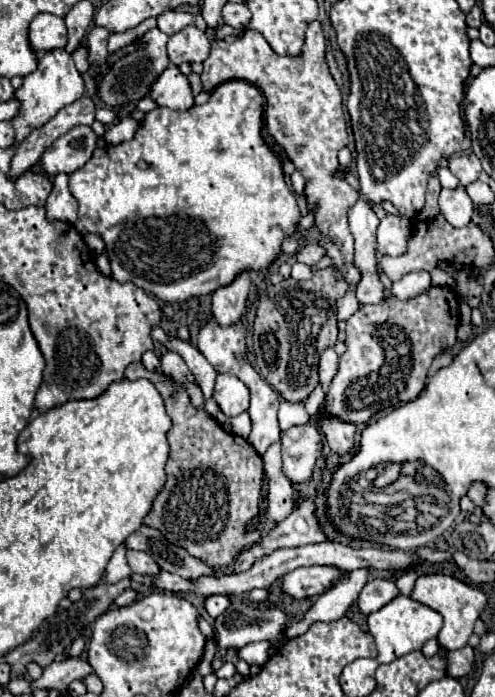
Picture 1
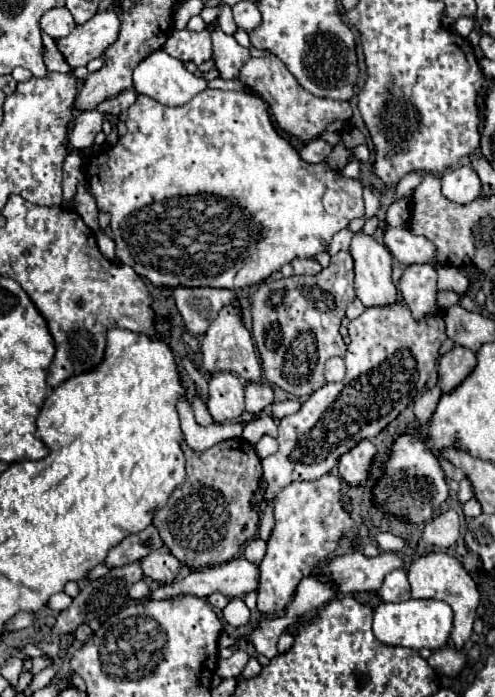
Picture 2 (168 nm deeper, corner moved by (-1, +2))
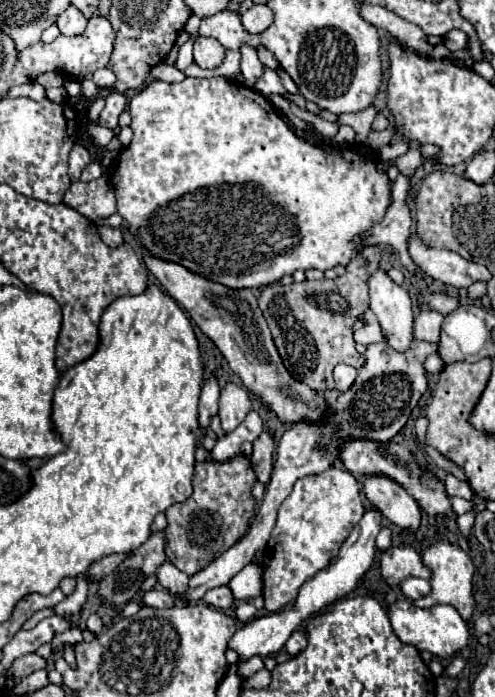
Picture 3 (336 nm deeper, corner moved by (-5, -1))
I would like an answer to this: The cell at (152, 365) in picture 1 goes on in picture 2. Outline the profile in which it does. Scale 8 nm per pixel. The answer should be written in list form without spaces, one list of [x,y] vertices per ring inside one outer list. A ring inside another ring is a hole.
[[[181,398],[177,402],[177,412],[179,412],[179,420],[181,420],[181,430],[185,434],[187,444],[193,450],[207,450],[213,444],[221,442],[221,440],[229,440],[229,438],[239,438],[243,432],[243,426],[253,422],[259,414],[253,412],[243,412],[239,418],[235,420],[227,420],[223,424],[211,424],[207,428],[199,426],[193,418],[193,412],[189,410],[189,402],[185,398]]]

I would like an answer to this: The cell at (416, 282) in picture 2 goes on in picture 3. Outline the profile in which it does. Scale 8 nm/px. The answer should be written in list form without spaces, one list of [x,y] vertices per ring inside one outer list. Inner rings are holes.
[[[419,311],[415,317],[415,339],[437,343],[439,341],[439,329],[443,323],[443,315],[435,311]]]

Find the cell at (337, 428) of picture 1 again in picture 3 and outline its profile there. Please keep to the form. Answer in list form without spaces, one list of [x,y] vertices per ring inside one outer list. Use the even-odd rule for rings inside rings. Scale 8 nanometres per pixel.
[[[373,475],[363,479],[363,491],[367,499],[395,525],[407,531],[421,527],[421,509],[417,501],[395,481]]]

